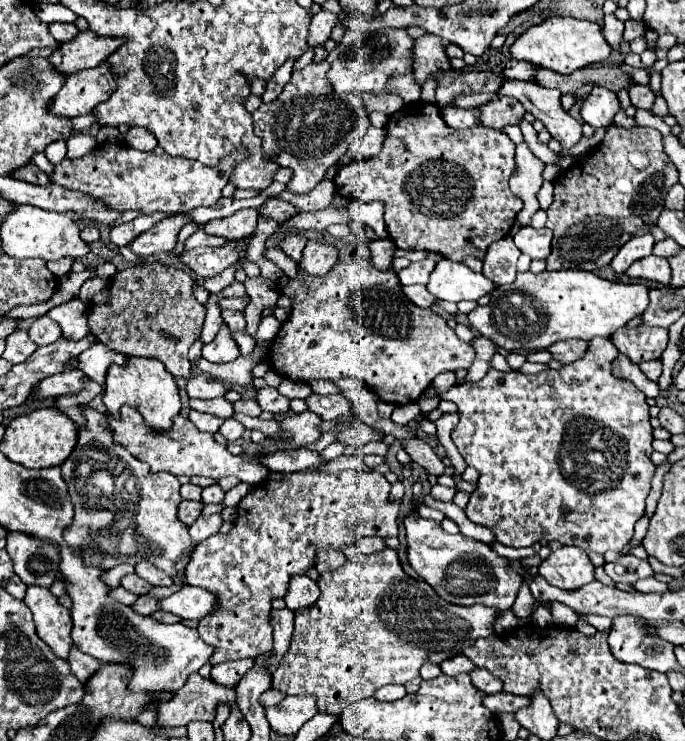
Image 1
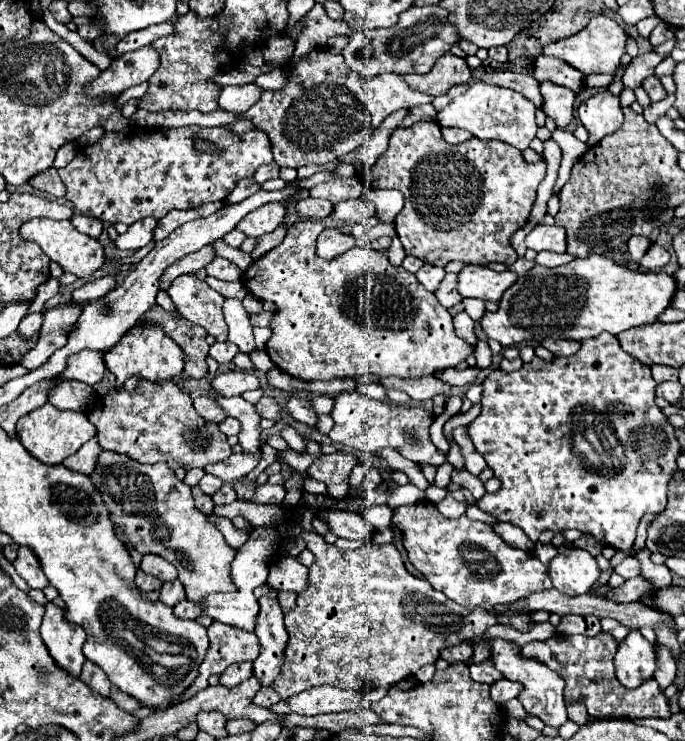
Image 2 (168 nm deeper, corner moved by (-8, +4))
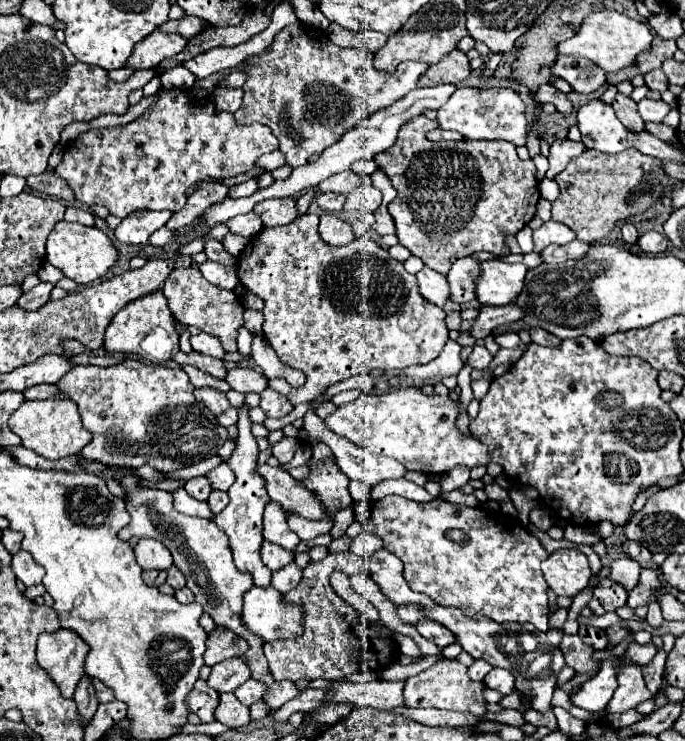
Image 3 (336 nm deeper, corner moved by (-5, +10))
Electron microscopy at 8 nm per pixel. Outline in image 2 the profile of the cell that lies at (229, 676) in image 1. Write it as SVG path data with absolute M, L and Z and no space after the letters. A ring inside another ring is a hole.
M250 662L232 664L232 666L228 666L228 668L220 674L220 686L232 688L232 686L238 686L240 682L248 680L250 676L252 676L252 664L250 664Z

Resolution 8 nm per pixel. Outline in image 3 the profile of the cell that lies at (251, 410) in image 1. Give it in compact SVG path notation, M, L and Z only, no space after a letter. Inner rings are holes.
M265 388L261 392L261 410L269 416L269 418L281 418L285 414L289 414L293 410L291 402L285 396L279 396L275 390Z

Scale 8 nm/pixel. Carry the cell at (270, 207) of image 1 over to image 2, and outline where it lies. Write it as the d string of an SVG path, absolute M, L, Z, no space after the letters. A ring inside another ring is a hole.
M304 198L304 200L298 200L298 204L296 204L296 210L300 216L314 218L314 220L328 218L332 214L332 208L334 208L332 202L318 200L318 198Z

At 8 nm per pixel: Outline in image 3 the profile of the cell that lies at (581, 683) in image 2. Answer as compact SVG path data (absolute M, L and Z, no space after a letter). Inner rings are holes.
M563 634L559 650L565 658L565 664L571 666L577 674L597 674L599 662L593 658L597 650L581 642L577 634Z

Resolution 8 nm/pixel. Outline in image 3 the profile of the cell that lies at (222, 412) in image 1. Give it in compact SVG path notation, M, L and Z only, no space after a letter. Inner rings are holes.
M243 404L237 408L239 410L239 420L237 420L237 428L239 428L239 436L235 440L235 450L231 454L231 458L227 460L227 464L233 468L235 472L235 482L233 486L227 490L231 502L213 518L213 522L223 528L223 532L229 536L229 544L233 550L233 558L235 558L235 566L241 572L249 572L253 576L253 584L259 588L269 588L271 586L271 570L263 564L261 560L261 544L263 544L263 536L261 536L261 516L263 516L263 508L271 502L269 494L265 492L265 480L261 478L261 474L257 474L257 456L259 456L259 448L257 448L257 440L251 434L251 418L249 418L249 406Z

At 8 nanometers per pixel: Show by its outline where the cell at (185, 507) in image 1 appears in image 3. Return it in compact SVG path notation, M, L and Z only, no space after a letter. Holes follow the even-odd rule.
M199 476L199 478L191 478L187 484L185 484L185 490L189 496L197 498L197 500L207 500L209 494L211 494L211 484L207 482L207 478Z

